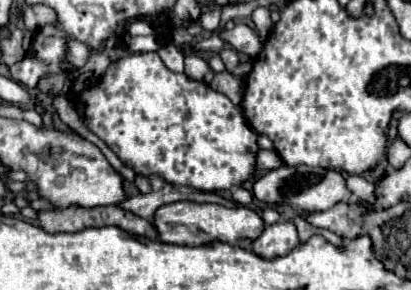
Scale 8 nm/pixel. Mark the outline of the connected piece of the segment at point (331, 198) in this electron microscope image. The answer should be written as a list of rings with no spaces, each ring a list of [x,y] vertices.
[[[281,165],[281,167],[269,171],[267,175],[263,175],[253,185],[253,195],[259,201],[289,203],[299,211],[325,211],[325,209],[333,207],[339,201],[349,201],[351,197],[347,193],[351,193],[351,191],[345,187],[345,179],[339,171],[307,167],[307,165],[299,165],[299,167]]]

